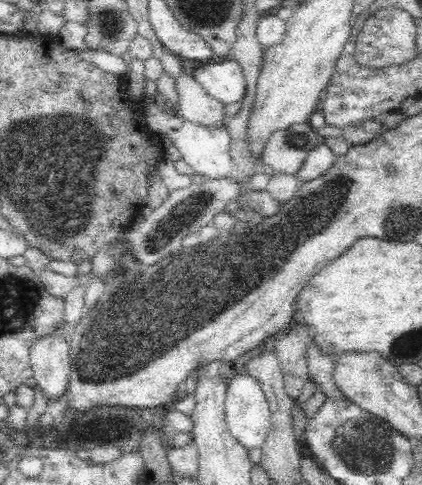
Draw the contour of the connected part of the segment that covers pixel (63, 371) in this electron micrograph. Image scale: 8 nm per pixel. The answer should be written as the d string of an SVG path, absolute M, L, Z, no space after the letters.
M58 329L35 343L30 364L33 379L47 401L63 398L70 382L71 356L69 342Z

